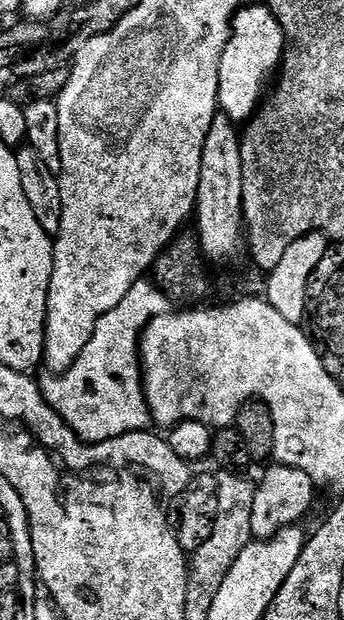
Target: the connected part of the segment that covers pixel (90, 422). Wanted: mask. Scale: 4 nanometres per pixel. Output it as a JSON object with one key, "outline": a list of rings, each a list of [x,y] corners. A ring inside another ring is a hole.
{"outline":[[[145,278],[138,281],[98,322],[94,330],[94,338],[86,344],[86,350],[78,356],[75,362],[62,373],[53,375],[53,380],[43,381],[42,387],[44,397],[48,404],[52,405],[53,410],[60,414],[60,417],[81,438],[97,444],[110,438],[118,438],[122,434],[131,432],[143,432],[153,423],[152,411],[148,408],[148,398],[144,395],[144,374],[140,361],[140,337],[144,335],[144,329],[155,316],[161,316],[170,311],[169,297],[151,279]]]}

